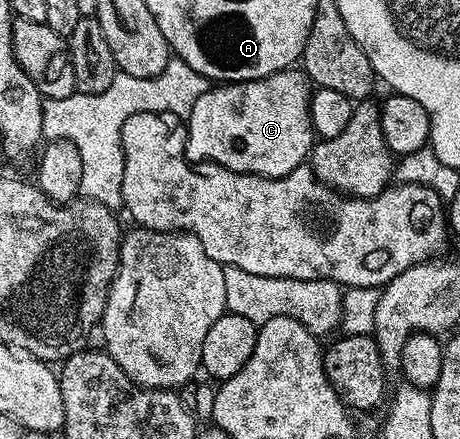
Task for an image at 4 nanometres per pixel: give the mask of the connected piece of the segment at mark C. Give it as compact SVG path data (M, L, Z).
M300 70L209 87L186 118L186 155L192 162L217 164L251 176L278 178L290 174L309 159L312 150L311 101L310 81Z

